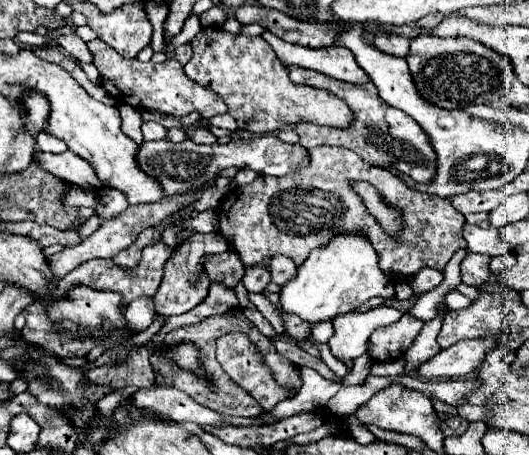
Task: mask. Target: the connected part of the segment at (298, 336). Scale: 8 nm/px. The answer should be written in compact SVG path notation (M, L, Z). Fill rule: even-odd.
M277 306L277 310L279 310L279 314L281 314L281 318L283 318L285 326L287 326L287 334L289 334L293 340L303 342L303 338L311 332L311 326L309 326L307 322L303 322L301 318L295 318L293 314L287 314L281 306Z

